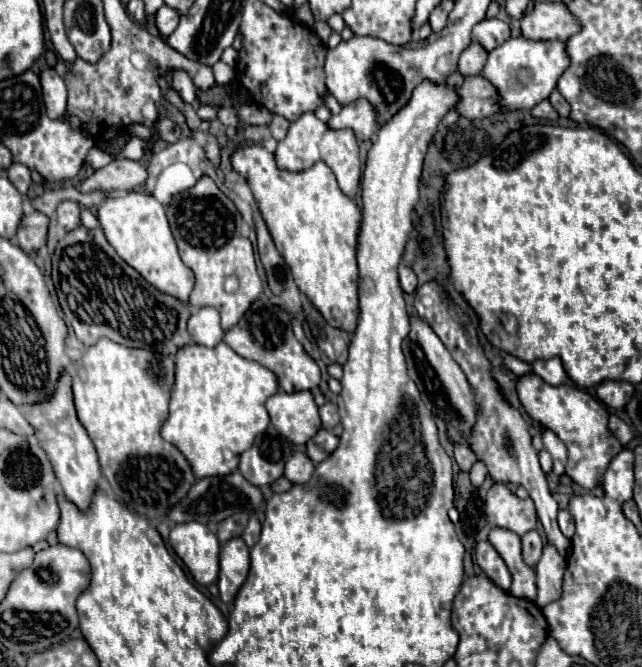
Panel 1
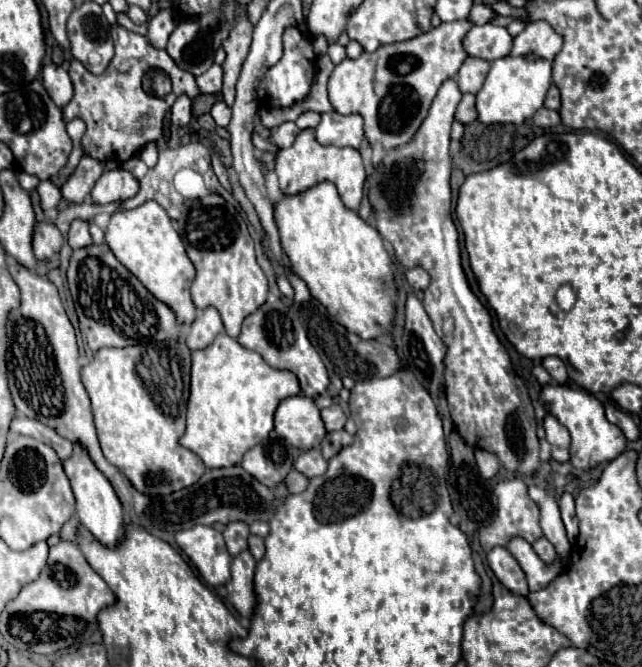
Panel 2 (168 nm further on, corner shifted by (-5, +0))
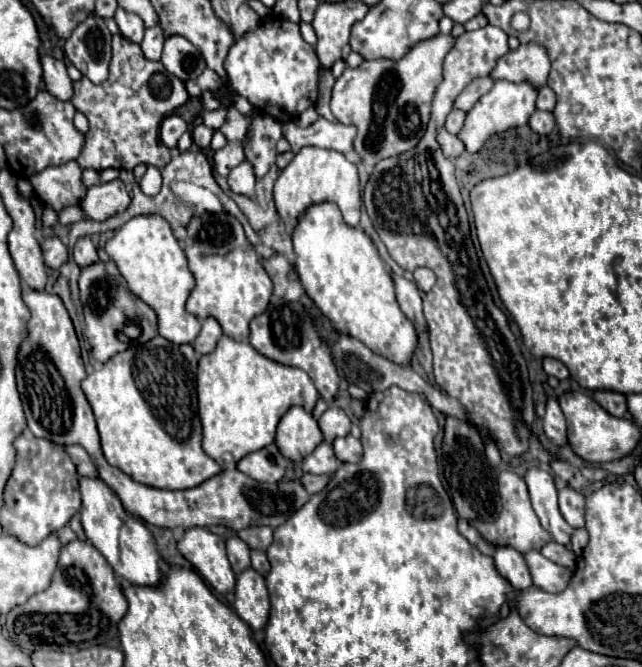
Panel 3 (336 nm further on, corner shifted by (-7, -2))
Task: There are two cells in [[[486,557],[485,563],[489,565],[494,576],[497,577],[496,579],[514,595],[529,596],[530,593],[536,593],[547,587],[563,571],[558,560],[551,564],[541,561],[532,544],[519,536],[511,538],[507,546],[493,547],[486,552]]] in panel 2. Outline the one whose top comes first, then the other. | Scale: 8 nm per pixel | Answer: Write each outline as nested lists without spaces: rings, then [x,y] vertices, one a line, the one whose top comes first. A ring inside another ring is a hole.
[[[519,536],[511,538],[506,549],[517,560],[525,573],[530,593],[536,593],[547,587],[563,571],[558,560],[551,564],[541,561],[532,544]]]
[[[495,546],[486,552],[486,564],[489,565],[494,576],[514,595],[529,596],[526,575],[506,546]]]

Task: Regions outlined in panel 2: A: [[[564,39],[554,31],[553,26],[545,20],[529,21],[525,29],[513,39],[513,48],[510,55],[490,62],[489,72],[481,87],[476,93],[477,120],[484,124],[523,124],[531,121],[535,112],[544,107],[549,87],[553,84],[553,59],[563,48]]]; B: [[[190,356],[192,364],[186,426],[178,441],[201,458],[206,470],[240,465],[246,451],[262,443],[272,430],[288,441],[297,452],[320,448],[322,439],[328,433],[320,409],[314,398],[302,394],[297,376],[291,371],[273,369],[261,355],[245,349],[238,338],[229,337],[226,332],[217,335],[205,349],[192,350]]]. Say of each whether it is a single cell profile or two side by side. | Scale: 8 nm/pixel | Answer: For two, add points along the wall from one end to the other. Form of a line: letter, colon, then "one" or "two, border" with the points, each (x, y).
A: two, border (510, 55), (533, 53), (551, 61)
B: two, border (301, 394), (287, 396), (278, 403), (273, 413), (274, 429)

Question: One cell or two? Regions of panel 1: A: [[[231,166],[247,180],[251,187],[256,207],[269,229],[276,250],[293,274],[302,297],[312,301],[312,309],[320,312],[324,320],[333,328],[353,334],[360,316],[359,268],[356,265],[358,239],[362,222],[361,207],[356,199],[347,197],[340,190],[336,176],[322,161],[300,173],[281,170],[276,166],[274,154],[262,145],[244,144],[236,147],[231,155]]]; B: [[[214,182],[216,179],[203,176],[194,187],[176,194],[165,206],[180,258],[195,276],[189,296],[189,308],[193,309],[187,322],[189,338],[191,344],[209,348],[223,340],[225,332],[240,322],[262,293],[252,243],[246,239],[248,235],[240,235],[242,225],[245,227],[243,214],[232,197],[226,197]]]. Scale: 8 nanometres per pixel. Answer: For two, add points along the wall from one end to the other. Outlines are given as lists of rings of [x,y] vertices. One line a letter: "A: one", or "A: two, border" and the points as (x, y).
A: one
B: two, border (193, 310), (201, 306), (213, 306), (219, 313), (220, 327), (225, 331)

